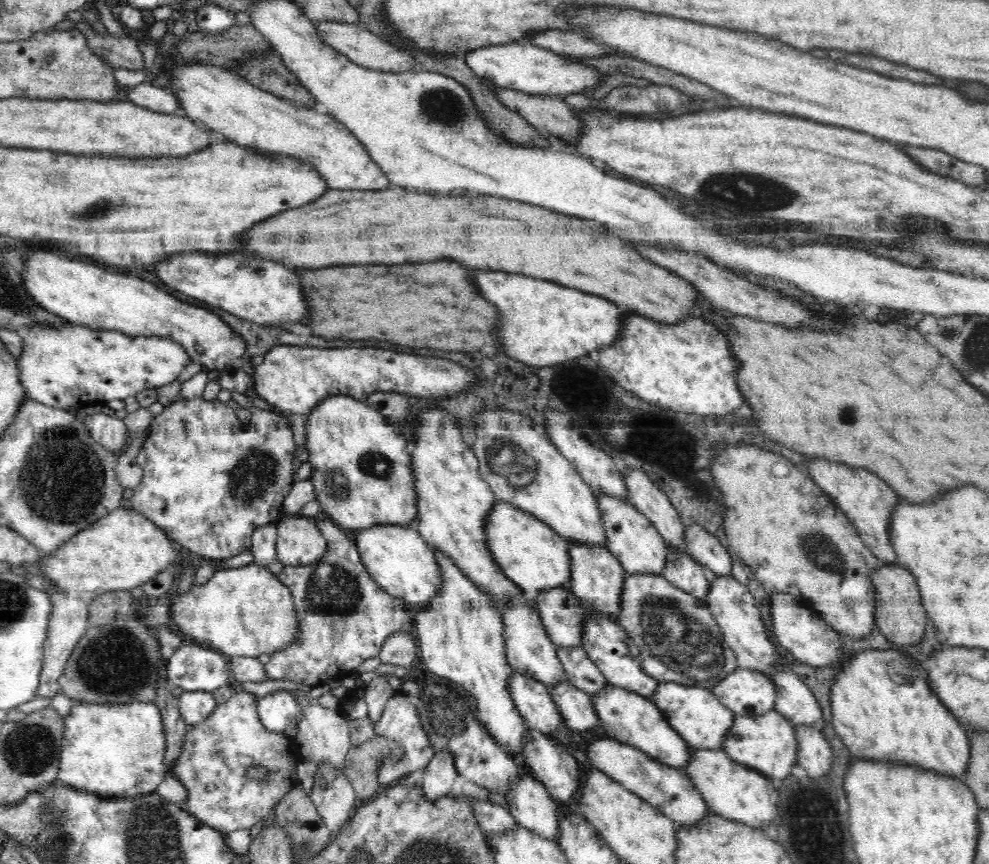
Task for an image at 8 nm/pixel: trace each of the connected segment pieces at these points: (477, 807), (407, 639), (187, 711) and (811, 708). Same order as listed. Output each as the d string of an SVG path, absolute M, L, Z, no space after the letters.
M470 796L467 798L470 800L472 811L474 811L476 823L486 834L500 834L502 831L515 829L518 826L518 822L506 808L492 804L490 801L480 802Z
M393 632L382 644L379 652L380 662L408 669L414 662L415 652L416 642L410 633Z
M184 691L178 699L180 715L188 726L207 719L218 706L212 693L206 691Z
M774 665L766 674L777 688L775 710L781 712L793 725L812 726L822 720L822 709L814 693L795 673L784 671L783 665Z

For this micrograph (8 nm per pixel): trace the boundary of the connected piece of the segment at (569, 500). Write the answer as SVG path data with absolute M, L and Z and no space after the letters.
M486 410L484 413L474 413L473 422L473 426L476 426L476 440L472 449L479 461L479 473L490 485L498 501L513 504L534 515L570 543L607 546L608 539L595 493L551 439L538 430L532 419L508 410Z

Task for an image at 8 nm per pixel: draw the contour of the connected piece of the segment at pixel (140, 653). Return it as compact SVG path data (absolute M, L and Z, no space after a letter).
M141 619L136 628L106 623L90 626L78 641L59 678L61 692L75 702L94 704L128 704L132 701L154 703L156 682L162 666L157 637Z

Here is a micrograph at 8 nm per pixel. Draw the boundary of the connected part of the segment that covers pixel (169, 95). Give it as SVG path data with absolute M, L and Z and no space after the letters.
M146 80L134 87L121 84L120 87L124 90L125 100L154 112L172 114L172 112L181 108L177 96L171 90L156 87L156 85L146 82Z

